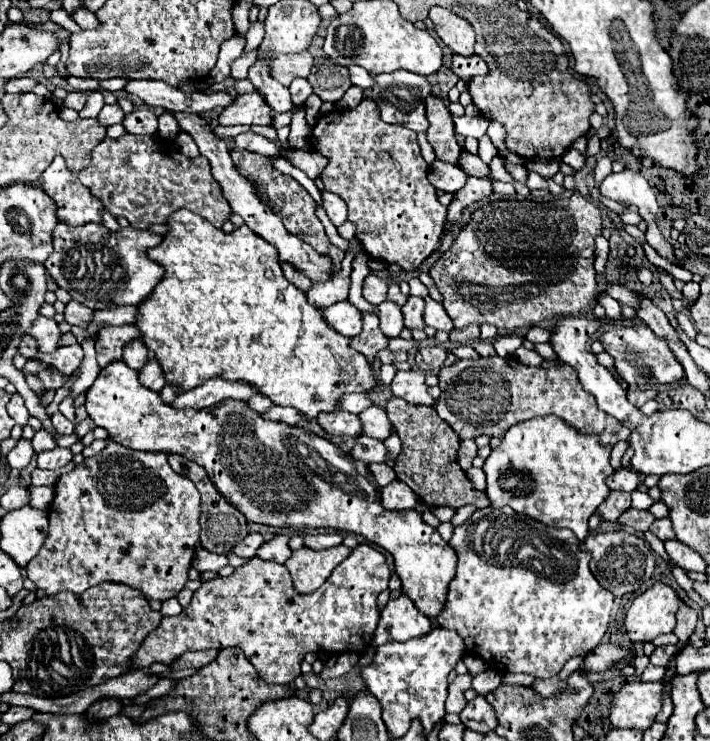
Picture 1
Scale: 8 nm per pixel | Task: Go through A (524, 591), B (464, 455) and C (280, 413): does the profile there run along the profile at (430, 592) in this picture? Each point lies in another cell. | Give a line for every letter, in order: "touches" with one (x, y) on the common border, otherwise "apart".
A: touches (450, 580)
B: apart
C: touches (279, 420)

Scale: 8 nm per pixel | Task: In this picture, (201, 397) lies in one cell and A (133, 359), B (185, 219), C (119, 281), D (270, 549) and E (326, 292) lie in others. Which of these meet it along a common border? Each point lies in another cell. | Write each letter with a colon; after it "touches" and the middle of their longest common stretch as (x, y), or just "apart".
A: apart
B: touches (228, 379)
C: apart
D: apart
E: apart

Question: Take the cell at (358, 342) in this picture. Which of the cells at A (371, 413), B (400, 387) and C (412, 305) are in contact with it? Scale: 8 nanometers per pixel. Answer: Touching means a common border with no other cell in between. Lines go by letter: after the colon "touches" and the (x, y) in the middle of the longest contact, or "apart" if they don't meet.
A: apart
B: apart
C: apart

